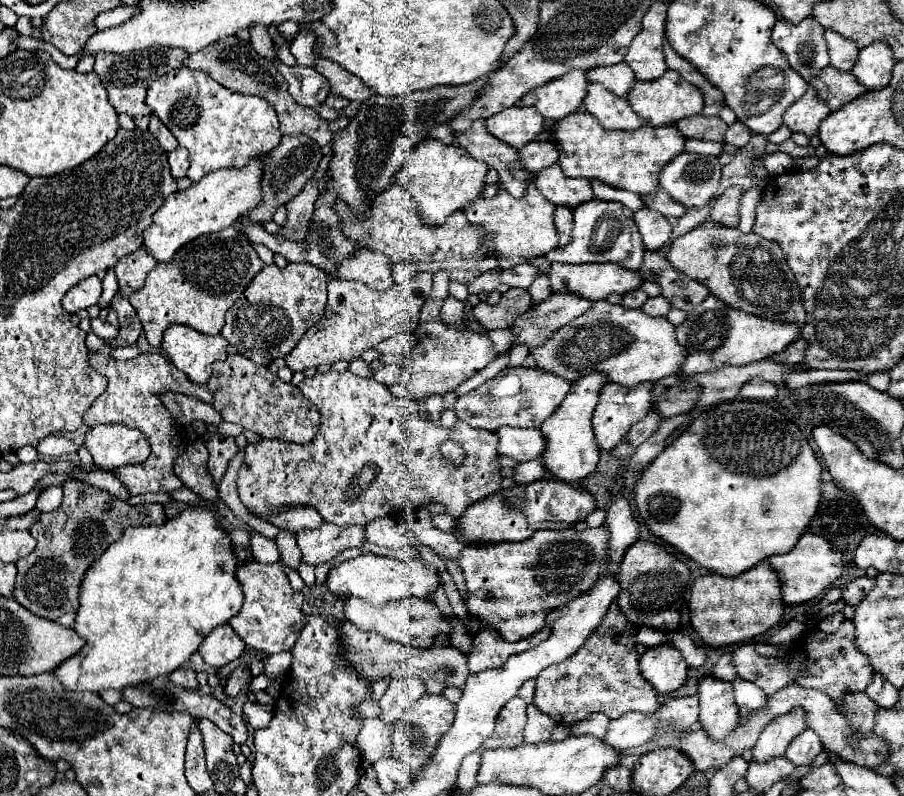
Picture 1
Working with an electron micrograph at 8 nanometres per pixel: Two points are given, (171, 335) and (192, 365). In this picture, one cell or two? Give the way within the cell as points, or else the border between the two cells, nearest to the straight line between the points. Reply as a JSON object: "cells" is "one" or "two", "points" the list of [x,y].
{"cells":"one","points":[[202,354],[194,366]]}

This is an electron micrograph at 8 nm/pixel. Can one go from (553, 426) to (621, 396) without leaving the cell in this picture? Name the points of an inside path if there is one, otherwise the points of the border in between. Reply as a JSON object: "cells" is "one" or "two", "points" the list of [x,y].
{"cells":"two","points":[[601,450],[598,443],[596,443],[591,420],[594,409],[598,404],[600,389],[607,382]]}

